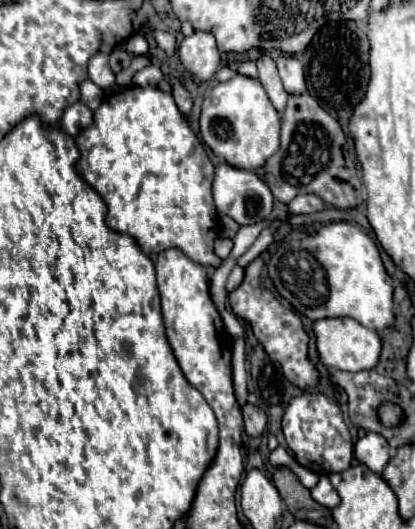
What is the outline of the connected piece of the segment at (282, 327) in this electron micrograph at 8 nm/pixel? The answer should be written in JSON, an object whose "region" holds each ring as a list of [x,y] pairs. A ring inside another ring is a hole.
{"region":[[[255,258],[247,268],[245,268],[245,278],[243,282],[229,294],[229,306],[231,306],[231,312],[249,322],[255,338],[263,344],[265,352],[275,360],[279,362],[285,378],[301,388],[301,390],[309,390],[309,388],[315,388],[319,384],[319,370],[315,368],[315,364],[309,362],[309,334],[305,332],[303,328],[303,322],[301,322],[301,316],[291,310],[291,308],[285,308],[271,290],[267,288],[261,288],[261,268],[263,268],[263,258]]]}

